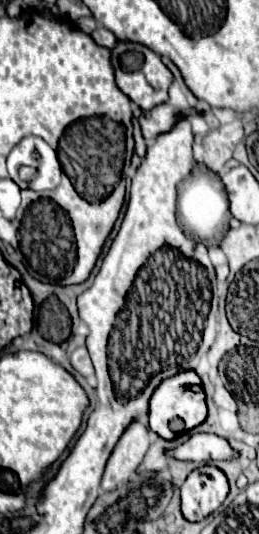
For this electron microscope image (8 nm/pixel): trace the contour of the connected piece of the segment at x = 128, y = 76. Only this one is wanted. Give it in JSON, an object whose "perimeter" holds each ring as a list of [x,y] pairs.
{"perimeter":[[[119,41],[111,50],[111,63],[115,66],[115,80],[121,92],[125,92],[141,110],[151,110],[157,104],[163,104],[169,100],[167,90],[173,82],[173,74],[169,68],[161,62],[161,58],[141,44],[131,44],[127,41]]]}

